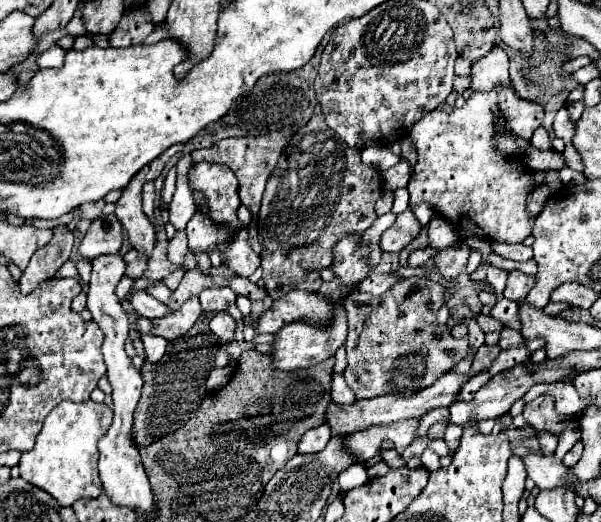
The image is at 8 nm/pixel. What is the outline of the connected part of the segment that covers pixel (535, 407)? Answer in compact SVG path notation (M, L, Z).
M544 394L544 396L538 396L536 400L528 402L528 404L524 406L522 416L524 416L524 420L526 420L528 424L532 424L538 432L540 432L540 430L546 430L546 432L550 432L550 434L554 434L554 436L558 438L568 426L578 428L578 420L580 420L582 412L576 414L576 416L574 416L574 414L562 416L562 414L558 414L558 410L556 410L556 400L554 400L554 396Z

